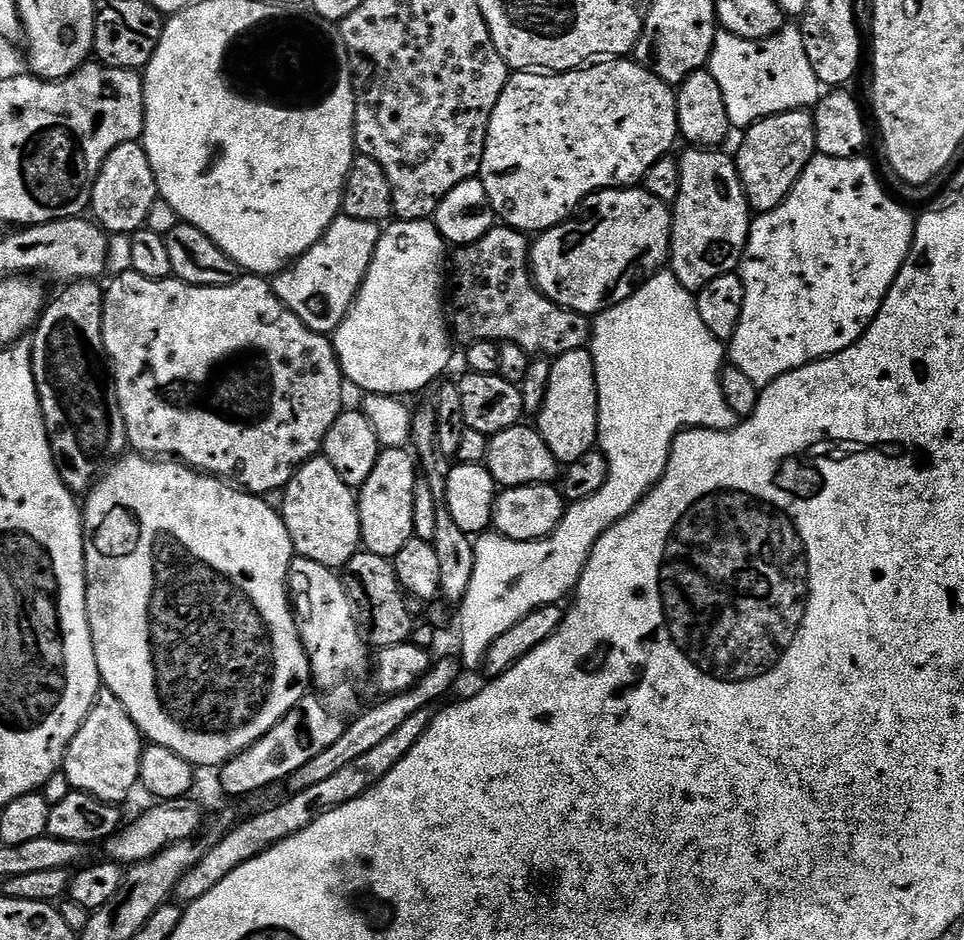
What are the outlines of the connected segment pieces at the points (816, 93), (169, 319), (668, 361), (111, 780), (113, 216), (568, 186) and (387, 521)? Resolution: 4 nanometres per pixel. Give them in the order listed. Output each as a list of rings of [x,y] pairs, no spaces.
[[[785,26],[764,40],[747,40],[717,31],[706,68],[722,89],[727,117],[738,130],[746,130],[772,115],[811,109],[822,95],[820,79],[814,74],[814,66],[810,66],[806,42],[802,42],[802,34],[796,26]]]
[[[131,270],[119,273],[115,278],[117,280],[104,292],[102,334],[104,350],[110,361],[110,376],[114,381],[120,413],[128,431],[129,445],[137,453],[147,454],[152,458],[175,458],[190,468],[223,478],[228,482],[235,482],[241,489],[253,494],[276,491],[279,493],[287,488],[297,468],[313,459],[323,449],[330,426],[334,426],[334,422],[346,408],[344,404],[346,381],[344,373],[340,370],[340,360],[336,356],[333,341],[327,335],[313,332],[304,325],[276,297],[271,283],[263,276],[244,274],[233,284],[221,288],[193,288],[192,285],[175,278],[151,280]]]
[[[661,270],[654,273],[653,276],[649,276],[636,291],[630,294],[630,298],[626,298],[614,307],[599,313],[591,321],[591,325],[590,351],[596,367],[596,393],[598,394],[598,450],[604,455],[608,463],[608,477],[602,490],[598,490],[592,496],[569,503],[564,509],[564,517],[561,518],[559,526],[549,536],[544,536],[541,540],[518,542],[517,540],[508,540],[499,534],[484,534],[475,541],[474,572],[470,574],[470,588],[466,590],[464,599],[458,605],[458,611],[460,611],[460,653],[458,653],[458,659],[465,669],[479,669],[483,665],[484,656],[490,650],[491,644],[500,635],[518,623],[520,619],[531,614],[536,608],[546,607],[548,604],[559,605],[562,601],[560,599],[564,595],[567,597],[575,589],[588,561],[588,555],[592,552],[592,547],[600,535],[628,514],[636,503],[652,489],[652,485],[664,476],[664,470],[668,465],[668,456],[672,452],[672,443],[675,442],[679,432],[689,428],[735,428],[738,423],[736,412],[730,410],[720,386],[720,370],[726,364],[725,345],[718,338],[714,338],[714,334],[710,334],[710,330],[706,330],[706,322],[702,322],[702,317],[698,315],[695,295],[686,286],[682,286],[682,282],[678,282],[678,278],[671,270]]]
[[[101,690],[78,734],[68,744],[62,771],[73,790],[105,800],[107,804],[120,806],[131,794],[132,787],[137,787],[140,778],[140,753],[145,747],[140,727],[133,722],[130,714],[126,714],[122,702],[118,702],[113,692]]]
[[[131,140],[122,146],[114,146],[114,150],[110,150],[102,162],[100,172],[92,182],[90,212],[93,212],[91,215],[95,223],[105,232],[131,234],[147,225],[150,206],[157,198],[156,179],[154,170],[150,170],[150,158],[146,158],[143,143]]]
[[[612,58],[607,62],[592,62],[581,66],[571,72],[557,72],[545,74],[540,70],[520,70],[509,75],[508,85],[502,90],[498,102],[494,106],[494,114],[488,123],[488,133],[482,154],[482,166],[478,179],[488,195],[488,201],[493,213],[500,216],[509,228],[517,228],[525,234],[539,234],[547,228],[553,228],[564,223],[577,211],[578,205],[584,197],[594,192],[602,192],[605,188],[626,188],[636,186],[643,181],[646,170],[658,162],[658,158],[669,155],[673,151],[672,143],[678,140],[678,114],[676,113],[676,88],[671,84],[662,82],[648,68],[632,58]]]
[[[385,448],[381,451],[378,462],[374,462],[374,470],[370,470],[370,478],[358,490],[360,506],[360,539],[367,551],[395,558],[398,550],[413,539],[414,498],[418,483],[418,460],[408,448]]]

